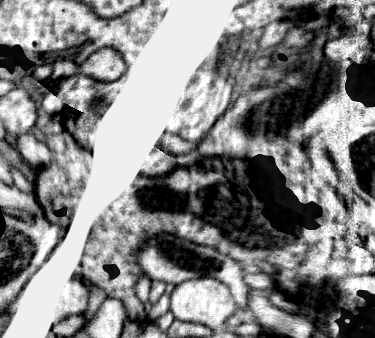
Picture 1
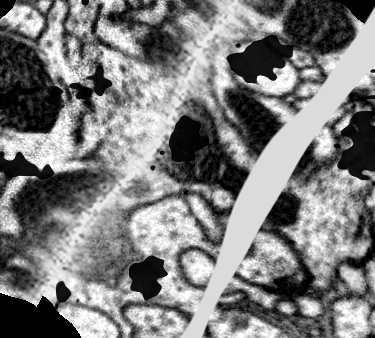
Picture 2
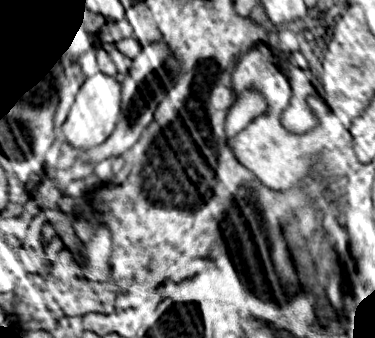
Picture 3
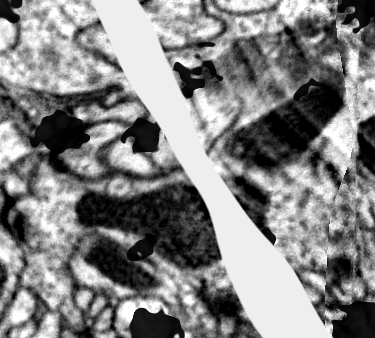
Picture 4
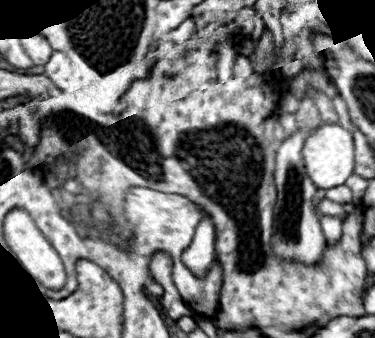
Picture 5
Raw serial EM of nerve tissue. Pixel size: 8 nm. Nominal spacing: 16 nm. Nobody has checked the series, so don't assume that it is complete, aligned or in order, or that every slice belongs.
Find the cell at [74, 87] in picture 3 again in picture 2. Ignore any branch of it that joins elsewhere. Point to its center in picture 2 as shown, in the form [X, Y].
[300, 58]

